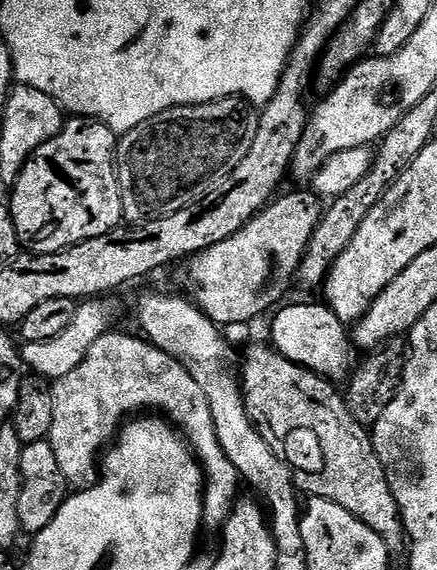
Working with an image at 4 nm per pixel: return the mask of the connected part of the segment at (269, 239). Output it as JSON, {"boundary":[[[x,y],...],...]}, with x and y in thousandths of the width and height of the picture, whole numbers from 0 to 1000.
{"boundary":[[[707,332],[652,340],[636,340],[572,391],[556,395],[538,416],[519,416],[519,423],[501,423],[501,430],[483,430],[483,437],[458,440],[430,456],[432,470],[423,475],[430,523],[444,526],[451,540],[508,577],[533,574],[540,567],[570,567],[604,546],[622,547],[645,530],[641,525],[668,507],[670,496],[675,504],[689,454],[739,375],[739,349]]]}

